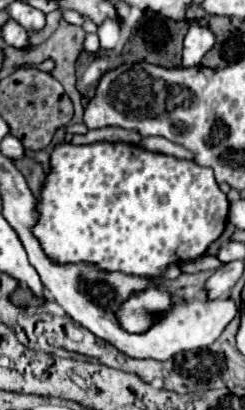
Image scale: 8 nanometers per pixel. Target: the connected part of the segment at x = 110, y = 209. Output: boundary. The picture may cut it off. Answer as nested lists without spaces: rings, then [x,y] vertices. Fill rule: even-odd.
[[[95,142],[95,144],[89,144],[89,146],[61,144],[53,150],[53,154],[51,154],[51,174],[45,180],[45,188],[41,192],[41,200],[37,204],[37,210],[41,212],[41,218],[35,224],[33,234],[41,242],[43,250],[55,262],[61,262],[61,264],[87,262],[87,264],[97,264],[101,270],[109,270],[109,272],[125,272],[125,274],[133,274],[133,276],[157,276],[157,278],[161,278],[161,274],[167,266],[181,264],[181,262],[187,262],[187,260],[197,260],[205,254],[207,246],[213,240],[217,240],[221,236],[223,228],[225,228],[227,214],[229,214],[229,202],[227,202],[227,196],[217,186],[211,168],[199,166],[193,160],[179,160],[179,158],[173,158],[173,156],[155,154],[155,152],[149,152],[149,150],[145,150],[141,146],[135,146],[135,144]]]

